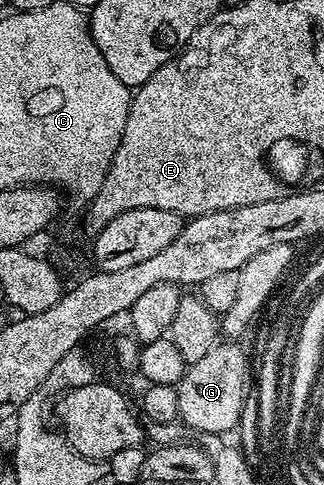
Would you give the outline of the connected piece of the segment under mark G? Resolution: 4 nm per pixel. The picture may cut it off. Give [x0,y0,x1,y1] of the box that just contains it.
[176,342,255,434]

